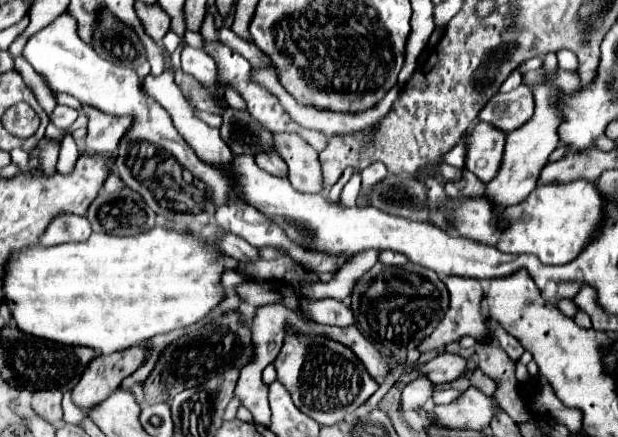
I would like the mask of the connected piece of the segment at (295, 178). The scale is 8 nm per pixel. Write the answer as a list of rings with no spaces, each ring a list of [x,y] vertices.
[[[277,133],[277,153],[289,165],[289,181],[301,193],[321,191],[321,165],[317,151],[297,133]]]

